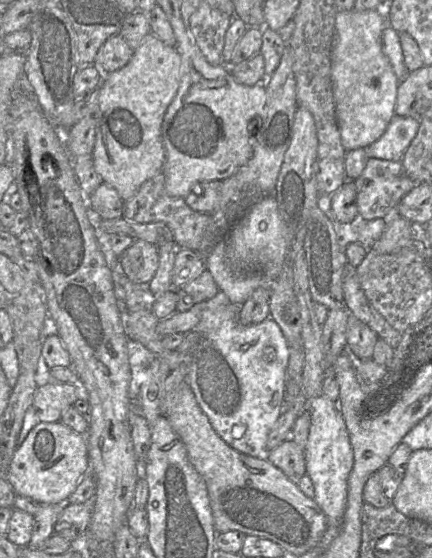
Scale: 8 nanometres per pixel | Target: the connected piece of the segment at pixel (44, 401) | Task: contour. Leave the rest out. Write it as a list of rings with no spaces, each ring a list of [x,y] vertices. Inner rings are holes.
[[[47,382],[34,393],[32,407],[41,422],[59,422],[62,412],[79,398],[79,384]]]

